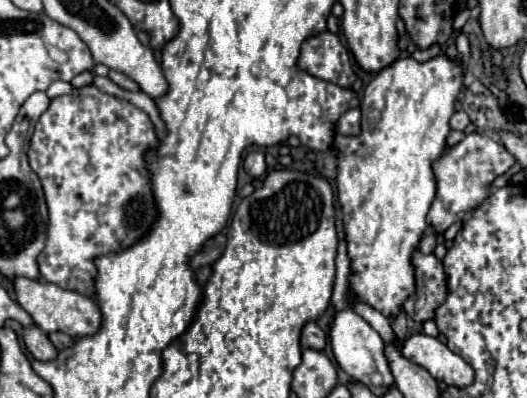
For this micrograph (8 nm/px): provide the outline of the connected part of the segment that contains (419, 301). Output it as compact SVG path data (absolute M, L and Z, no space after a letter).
M415 251L413 265L417 289L415 295L405 301L403 309L413 321L425 323L435 319L435 309L447 299L447 275L443 263L433 253L423 255L421 251Z

